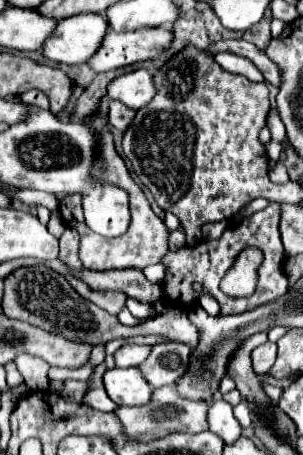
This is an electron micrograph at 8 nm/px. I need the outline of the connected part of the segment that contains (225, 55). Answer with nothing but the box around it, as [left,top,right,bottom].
[214,51,264,81]

